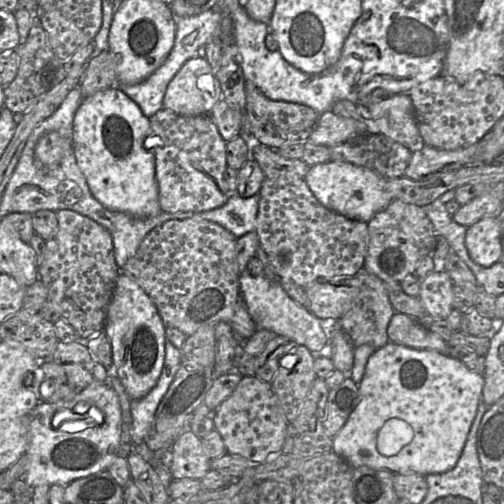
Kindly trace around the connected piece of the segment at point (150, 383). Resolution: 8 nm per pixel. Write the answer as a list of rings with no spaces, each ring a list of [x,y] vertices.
[[[120,273],[107,309],[103,331],[107,334],[111,343],[113,362],[109,371],[120,379],[127,395],[132,400],[138,400],[146,396],[159,380],[164,363],[165,329],[166,327],[151,298],[135,281],[124,273]]]

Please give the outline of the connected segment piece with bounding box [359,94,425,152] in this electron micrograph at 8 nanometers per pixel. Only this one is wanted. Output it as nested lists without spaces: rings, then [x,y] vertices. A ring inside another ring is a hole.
[[[370,94],[361,99],[359,105],[367,107],[374,129],[382,135],[409,148],[411,152],[425,145],[408,94],[395,94],[382,101],[372,101]]]

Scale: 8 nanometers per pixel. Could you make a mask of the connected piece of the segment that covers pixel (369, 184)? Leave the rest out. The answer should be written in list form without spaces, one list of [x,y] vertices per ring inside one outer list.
[[[328,161],[310,167],[304,177],[316,199],[327,209],[348,219],[368,223],[377,213],[392,202],[386,191],[386,180],[374,171],[347,162]]]

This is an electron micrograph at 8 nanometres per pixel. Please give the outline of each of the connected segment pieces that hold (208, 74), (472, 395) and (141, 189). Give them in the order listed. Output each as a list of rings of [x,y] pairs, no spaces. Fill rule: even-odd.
[[[203,57],[188,60],[172,78],[166,89],[163,107],[177,114],[196,116],[210,114],[213,106],[222,99],[222,90],[216,73]]]
[[[390,341],[385,346],[376,349],[370,356],[365,367],[363,379],[359,384],[358,403],[344,426],[333,437],[332,451],[347,461],[353,468],[366,466],[376,470],[388,470],[394,474],[416,473],[423,476],[447,472],[455,467],[462,454],[471,425],[482,401],[483,387],[483,375],[469,370],[462,362],[447,354],[442,354],[437,350],[414,349]]]
[[[110,87],[83,98],[73,119],[77,164],[92,195],[107,209],[147,218],[160,214],[155,156],[143,147],[150,121],[120,88]]]

